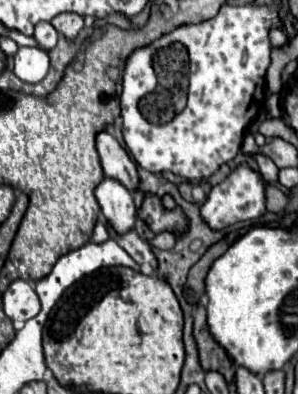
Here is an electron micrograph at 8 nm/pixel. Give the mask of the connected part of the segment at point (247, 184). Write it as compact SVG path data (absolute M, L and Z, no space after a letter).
M242 163L236 171L232 171L220 185L212 187L206 203L202 205L202 217L212 229L224 229L228 225L234 225L238 221L246 219L258 219L266 213L264 207L264 179L254 173L246 163Z

